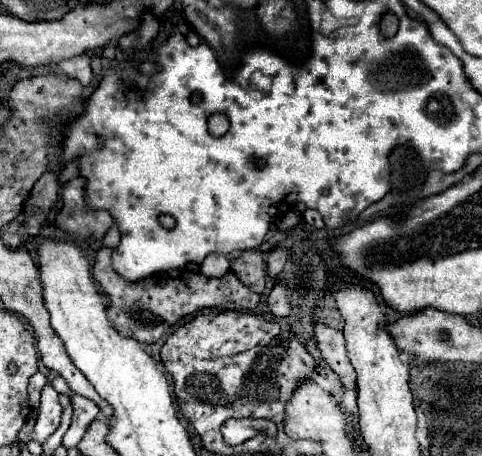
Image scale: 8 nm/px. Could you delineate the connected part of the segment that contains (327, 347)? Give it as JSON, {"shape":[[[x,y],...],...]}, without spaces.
{"shape":[[[314,323],[314,337],[318,341],[318,349],[322,351],[324,361],[340,375],[342,383],[350,389],[356,387],[356,373],[346,355],[346,343],[342,331],[330,327],[328,323]]]}

